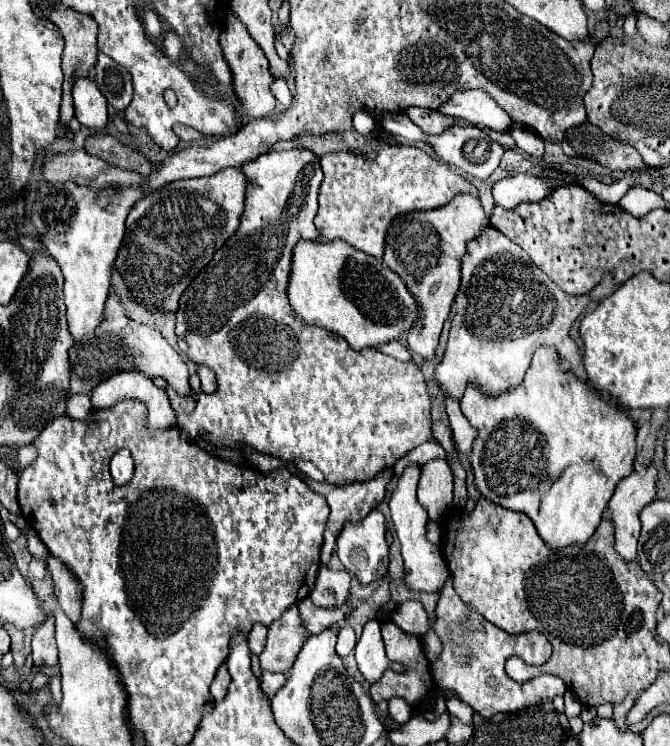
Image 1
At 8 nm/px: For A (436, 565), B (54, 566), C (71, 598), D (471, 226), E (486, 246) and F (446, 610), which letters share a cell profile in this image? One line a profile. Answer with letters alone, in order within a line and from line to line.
A
B C
D
E
F

